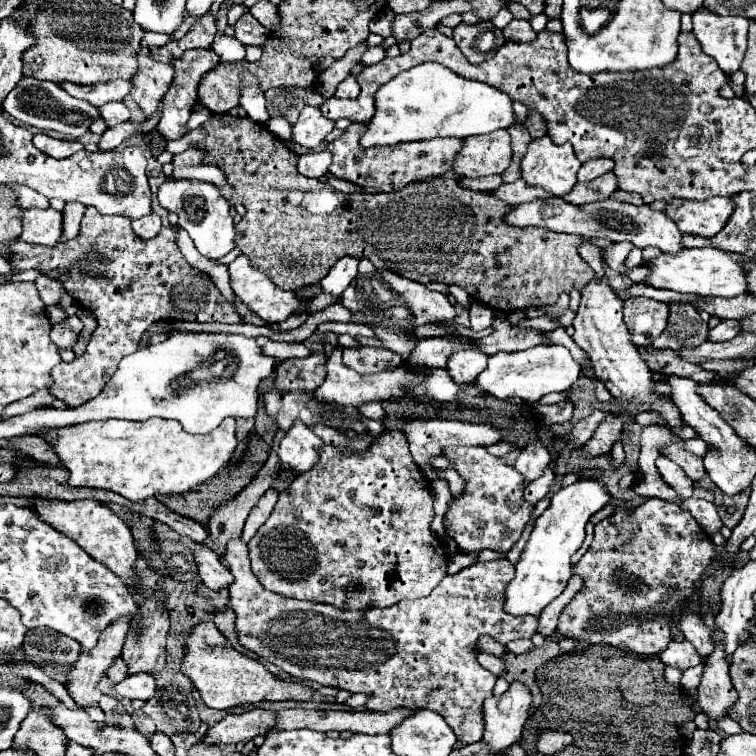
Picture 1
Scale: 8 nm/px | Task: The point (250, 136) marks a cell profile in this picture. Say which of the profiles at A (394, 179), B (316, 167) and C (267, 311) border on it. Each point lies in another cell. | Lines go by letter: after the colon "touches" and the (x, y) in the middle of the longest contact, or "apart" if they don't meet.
A: touches (391, 191)
B: touches (304, 174)
C: touches (266, 275)

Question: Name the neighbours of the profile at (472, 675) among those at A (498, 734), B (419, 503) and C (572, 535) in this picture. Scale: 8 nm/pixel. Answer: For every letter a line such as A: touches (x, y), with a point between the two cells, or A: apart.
A: touches (482, 716)
B: touches (329, 603)
C: touches (504, 599)

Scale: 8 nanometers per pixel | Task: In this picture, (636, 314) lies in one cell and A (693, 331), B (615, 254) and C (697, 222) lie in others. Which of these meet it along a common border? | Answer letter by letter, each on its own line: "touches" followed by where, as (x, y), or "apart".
A: touches (665, 325)
B: apart
C: apart

